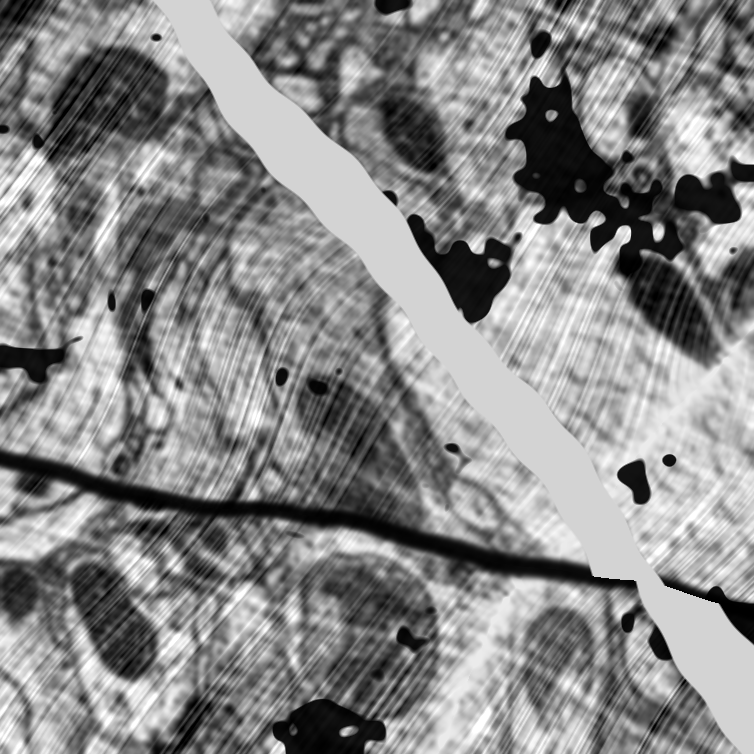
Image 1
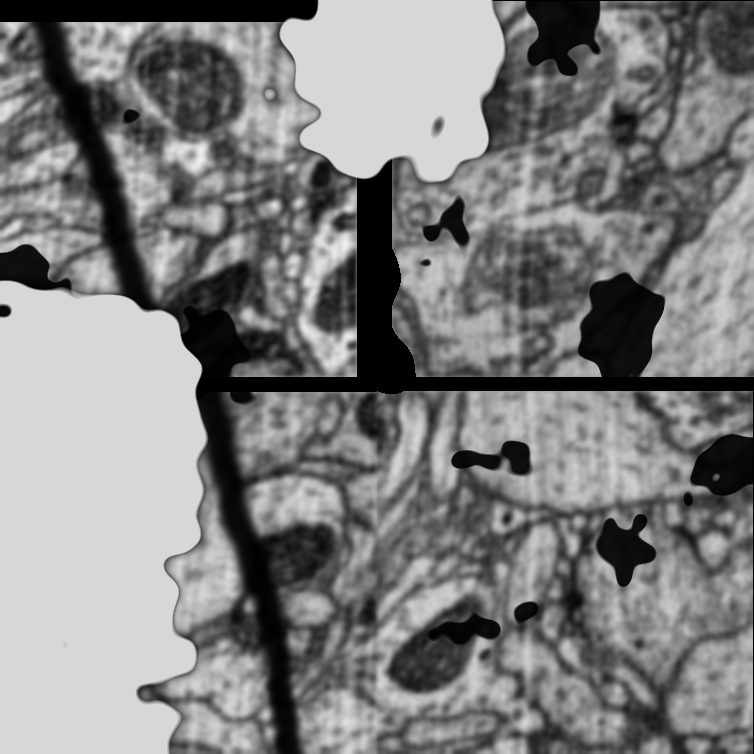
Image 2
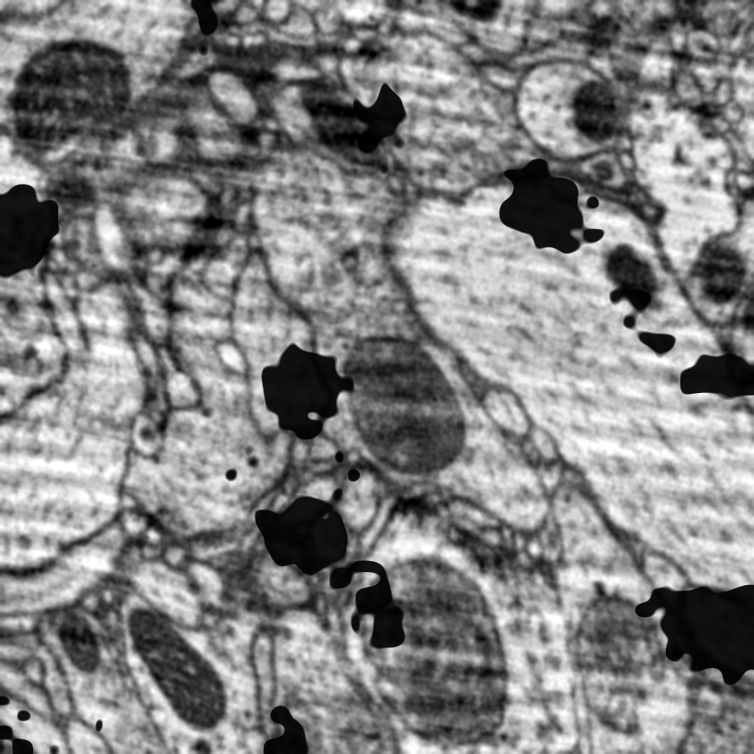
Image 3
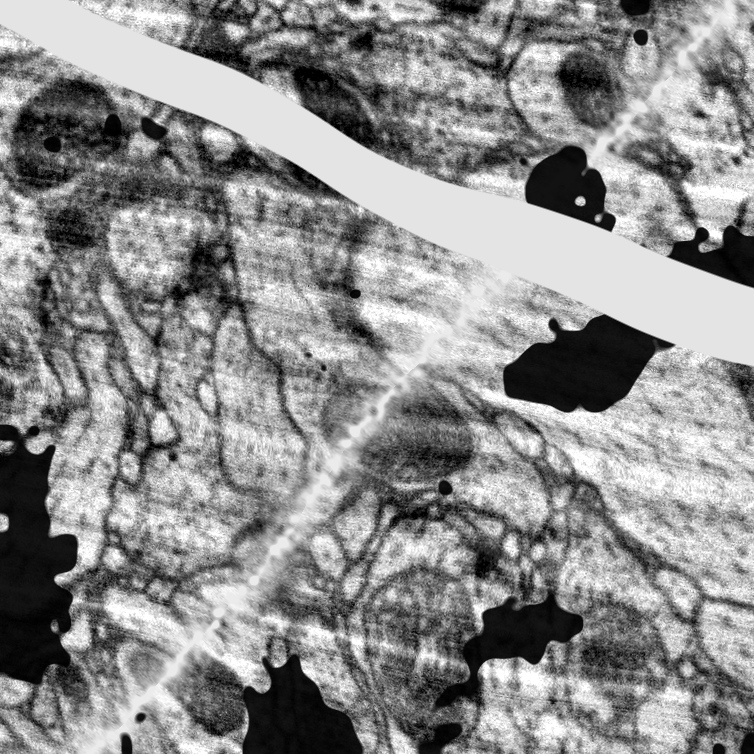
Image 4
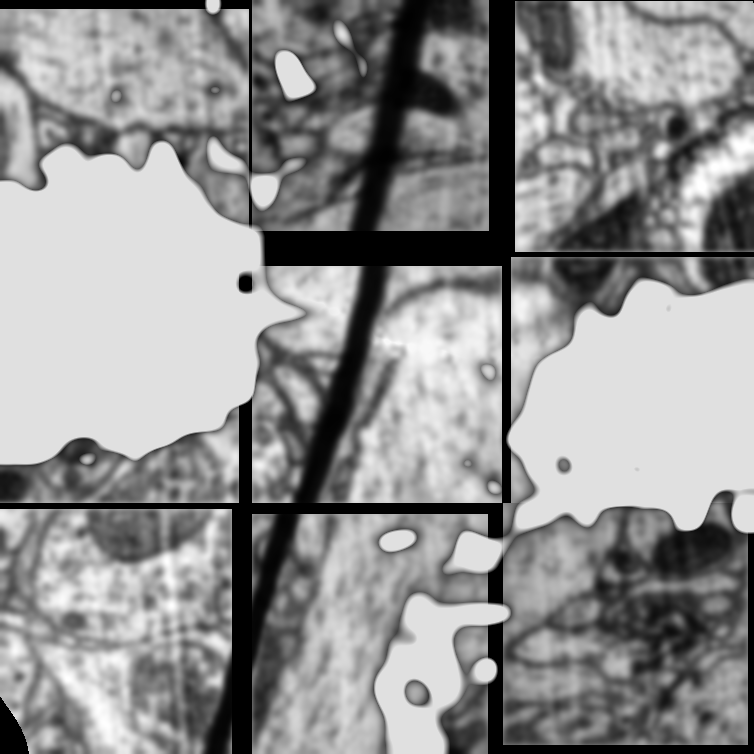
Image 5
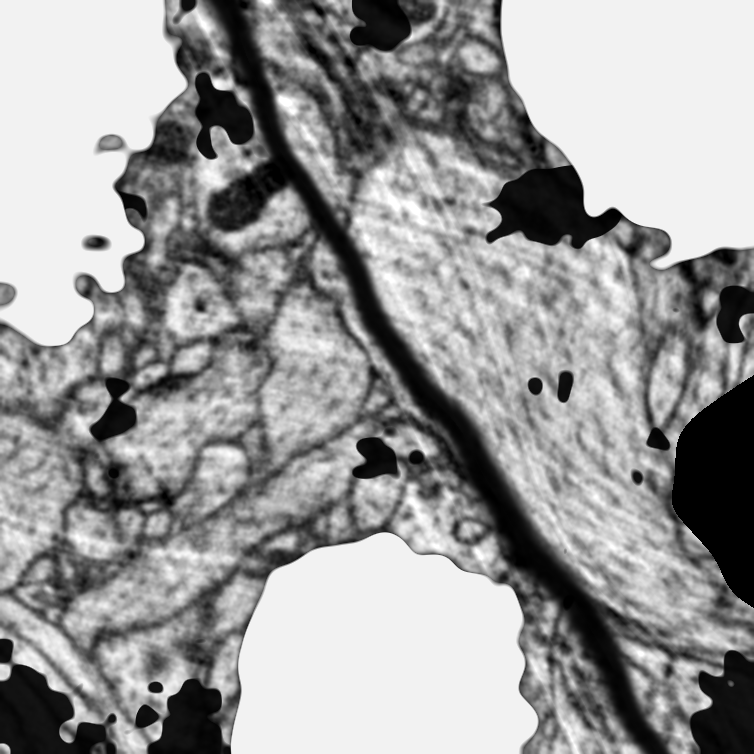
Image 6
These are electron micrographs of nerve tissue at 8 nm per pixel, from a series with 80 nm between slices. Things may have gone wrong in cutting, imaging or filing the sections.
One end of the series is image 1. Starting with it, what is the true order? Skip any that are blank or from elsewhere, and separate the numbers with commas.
1, 3, 4, 2, 5, 6

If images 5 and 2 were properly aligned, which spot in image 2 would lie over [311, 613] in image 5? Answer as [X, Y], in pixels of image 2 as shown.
[720, 206]

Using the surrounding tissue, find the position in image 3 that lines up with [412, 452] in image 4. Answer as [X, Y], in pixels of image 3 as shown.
[409, 440]

